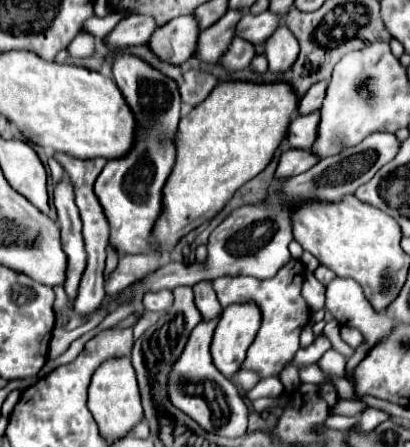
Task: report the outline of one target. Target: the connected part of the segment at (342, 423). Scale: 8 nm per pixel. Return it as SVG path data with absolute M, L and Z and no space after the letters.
M329 415L325 419L325 425L329 429L339 429L339 431L345 431L349 427L353 427L357 423L357 417L341 417L341 415Z

